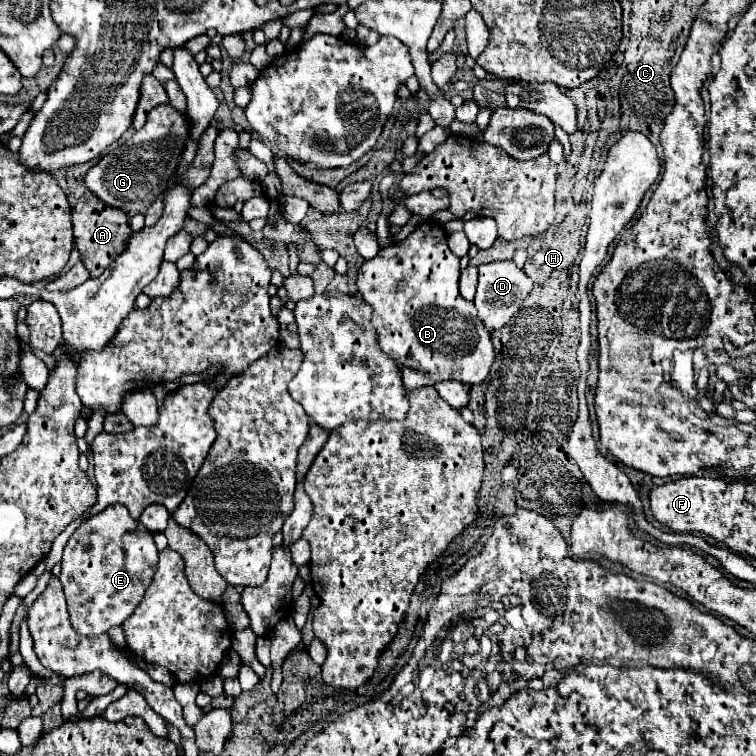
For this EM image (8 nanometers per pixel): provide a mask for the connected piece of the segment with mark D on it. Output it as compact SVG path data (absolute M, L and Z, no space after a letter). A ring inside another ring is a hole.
M513 260L491 262L479 266L479 286L475 296L475 306L479 310L479 320L489 332L501 330L523 306L523 300L533 290L533 282L525 282L525 272L515 266Z

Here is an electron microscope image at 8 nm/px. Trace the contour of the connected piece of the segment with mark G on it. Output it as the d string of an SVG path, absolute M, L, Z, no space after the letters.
M169 104L155 106L147 116L145 126L127 140L127 146L119 146L115 152L103 156L85 174L85 186L111 208L119 208L129 216L145 214L147 208L167 190L167 182L171 180L183 152L187 130L189 122L185 114L173 110Z

